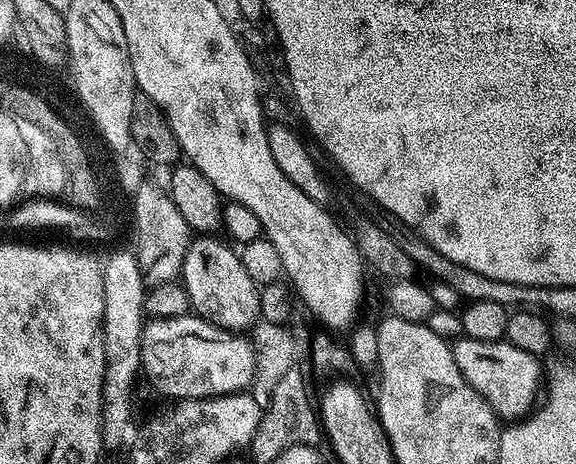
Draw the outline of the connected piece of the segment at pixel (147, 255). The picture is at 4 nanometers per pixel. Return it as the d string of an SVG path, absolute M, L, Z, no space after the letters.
M144 180L140 184L139 200L133 206L131 220L135 222L133 249L138 256L146 287L174 281L182 271L185 252L191 243L191 229L173 203L170 191L157 182Z

